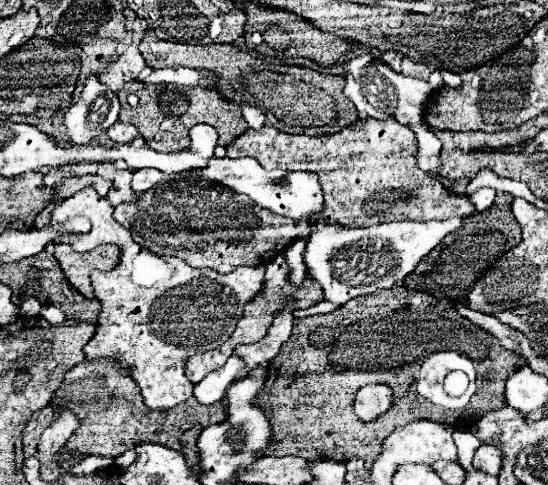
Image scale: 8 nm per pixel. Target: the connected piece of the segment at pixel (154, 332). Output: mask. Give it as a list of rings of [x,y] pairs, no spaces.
[[[86,187],[58,203],[50,219],[52,225],[76,215],[86,215],[92,221],[90,233],[62,237],[62,243],[68,243],[78,253],[106,243],[116,243],[122,251],[116,269],[92,271],[92,287],[102,303],[102,311],[96,335],[86,343],[84,353],[88,361],[110,359],[128,369],[150,409],[172,409],[192,397],[194,385],[184,375],[184,361],[198,351],[216,349],[228,341],[242,317],[244,305],[264,285],[264,265],[238,267],[228,275],[220,275],[212,269],[194,269],[178,257],[158,257],[140,247],[130,231],[112,217],[112,211],[112,205],[94,187]]]

